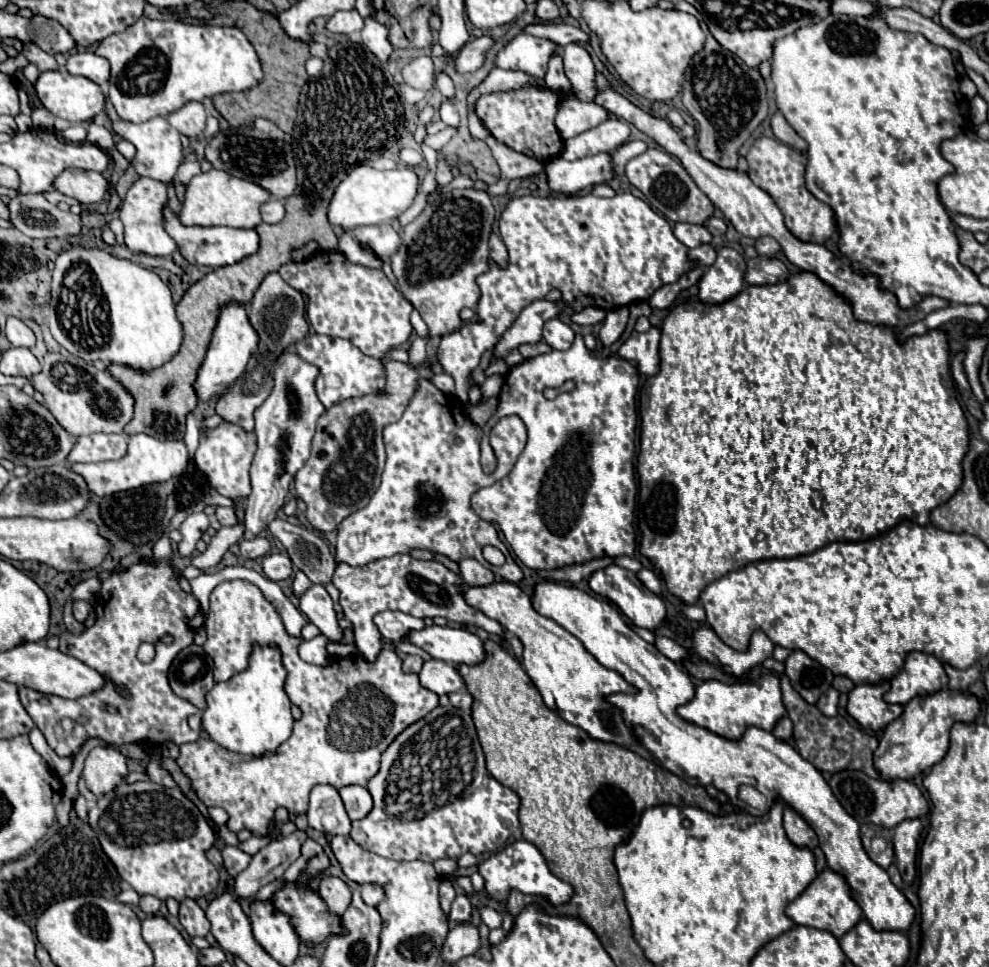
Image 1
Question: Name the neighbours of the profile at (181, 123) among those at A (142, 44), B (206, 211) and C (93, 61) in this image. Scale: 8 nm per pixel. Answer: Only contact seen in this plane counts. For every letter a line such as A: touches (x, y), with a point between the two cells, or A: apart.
A: touches (182, 105)
B: apart
C: apart

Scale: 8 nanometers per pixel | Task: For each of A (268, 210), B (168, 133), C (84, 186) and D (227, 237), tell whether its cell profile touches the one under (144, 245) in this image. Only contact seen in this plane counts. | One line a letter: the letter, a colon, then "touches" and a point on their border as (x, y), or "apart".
A: apart
B: touches (160, 182)
C: apart
D: touches (165, 230)

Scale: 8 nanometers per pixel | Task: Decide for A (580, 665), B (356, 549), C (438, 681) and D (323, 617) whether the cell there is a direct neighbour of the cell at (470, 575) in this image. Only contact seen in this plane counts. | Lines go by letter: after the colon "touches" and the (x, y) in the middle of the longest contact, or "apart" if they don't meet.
A: touches (480, 585)
B: touches (480, 564)
C: apart
D: apart

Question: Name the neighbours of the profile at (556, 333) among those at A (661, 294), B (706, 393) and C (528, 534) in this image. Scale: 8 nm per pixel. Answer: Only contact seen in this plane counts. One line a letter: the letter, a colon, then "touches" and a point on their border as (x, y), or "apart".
A: apart
B: apart
C: touches (567, 348)

